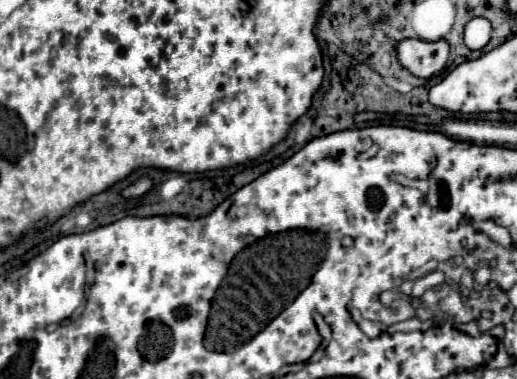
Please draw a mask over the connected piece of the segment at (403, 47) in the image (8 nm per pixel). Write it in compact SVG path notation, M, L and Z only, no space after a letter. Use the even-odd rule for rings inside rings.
M402 39L396 43L394 51L402 67L406 67L416 77L428 79L444 69L450 45L444 39L434 43L422 39Z

